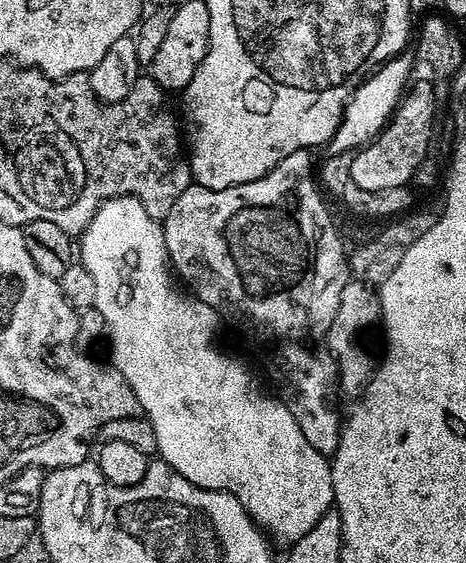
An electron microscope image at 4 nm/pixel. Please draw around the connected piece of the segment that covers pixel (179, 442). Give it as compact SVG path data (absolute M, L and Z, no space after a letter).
M112 196L103 199L80 240L80 263L96 282L93 308L104 314L108 329L109 359L132 386L132 394L136 394L152 430L156 430L157 455L188 482L208 490L230 492L251 520L275 541L283 540L286 546L292 546L304 538L322 515L331 511L334 487L330 460L312 450L281 399L265 396L248 369L233 368L229 358L210 345L220 317L203 300L182 296L183 289L172 275L162 224L144 210L135 196Z

